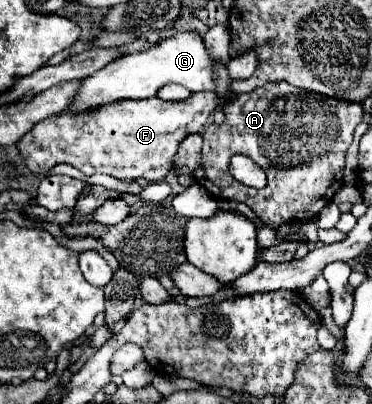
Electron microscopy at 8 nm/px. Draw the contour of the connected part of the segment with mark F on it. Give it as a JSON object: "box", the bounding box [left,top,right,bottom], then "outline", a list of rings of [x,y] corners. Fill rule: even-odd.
{"box":[17,25,235,181],"outline":[[[213,25],[203,41],[209,57],[213,59],[213,91],[191,93],[191,97],[185,101],[161,101],[159,97],[151,97],[145,101],[117,101],[113,105],[105,105],[81,115],[63,111],[61,115],[47,117],[47,121],[39,121],[17,143],[25,165],[33,173],[45,173],[59,163],[67,163],[77,167],[85,175],[107,173],[117,179],[161,181],[171,171],[171,161],[177,153],[179,143],[191,131],[203,131],[211,111],[221,101],[235,97],[231,89],[231,75],[227,71],[229,29],[225,25]]]}

